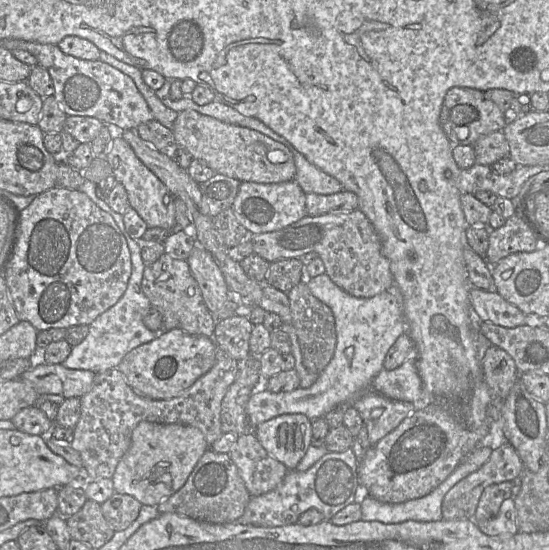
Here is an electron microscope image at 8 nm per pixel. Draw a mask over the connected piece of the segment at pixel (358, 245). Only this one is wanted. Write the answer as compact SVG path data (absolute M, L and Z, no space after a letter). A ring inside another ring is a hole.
M360 209L347 213L307 215L284 229L250 236L254 253L270 263L281 259L300 258L311 252L317 253L324 262L325 274L352 296L371 298L385 291L400 295L390 262L382 253L380 237Z

